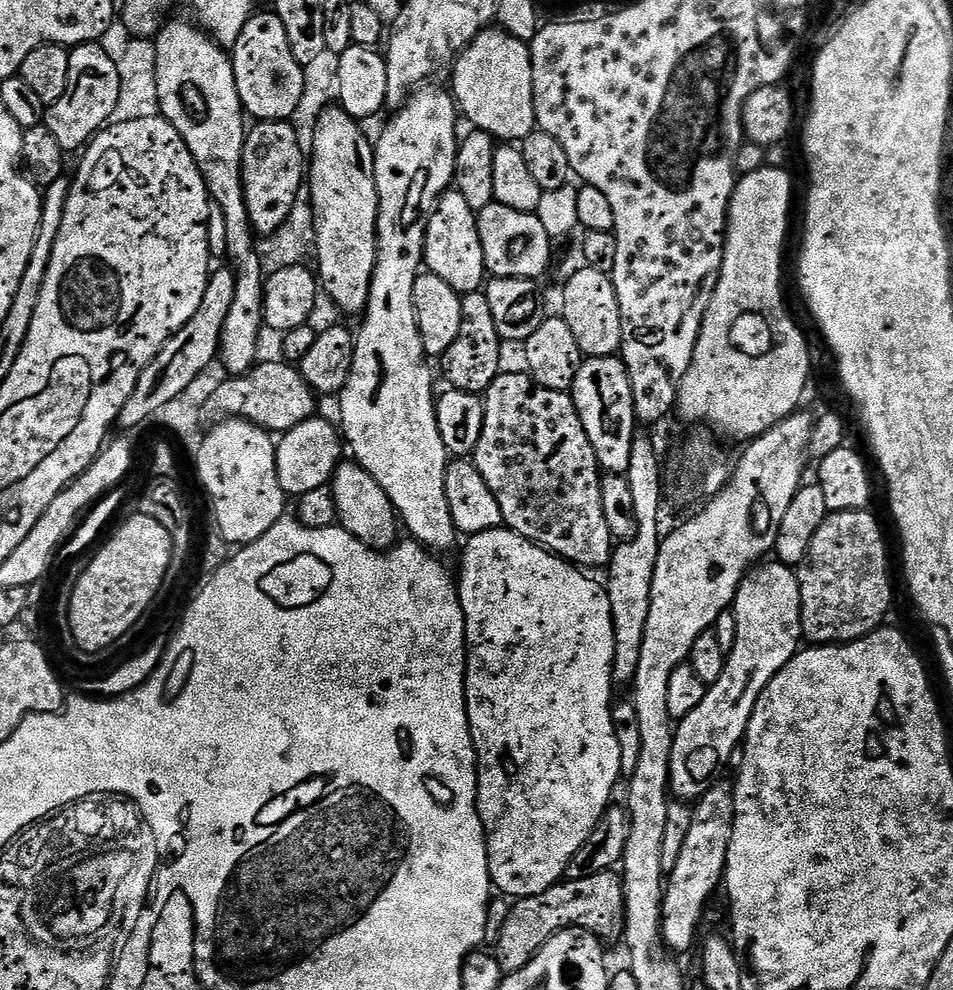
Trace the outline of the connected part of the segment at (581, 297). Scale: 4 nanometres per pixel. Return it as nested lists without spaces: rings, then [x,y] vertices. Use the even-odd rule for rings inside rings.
[[[580,266],[564,288],[562,315],[570,330],[574,330],[574,338],[585,357],[615,356],[619,353],[622,342],[622,318],[609,273]]]

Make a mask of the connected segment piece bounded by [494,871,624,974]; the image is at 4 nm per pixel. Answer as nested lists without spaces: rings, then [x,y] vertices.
[[[615,871],[594,874],[590,878],[578,878],[577,880],[565,878],[542,894],[517,899],[512,904],[506,923],[502,926],[502,934],[498,934],[498,942],[494,946],[494,955],[498,966],[506,974],[522,970],[535,958],[538,950],[542,950],[542,946],[546,946],[546,942],[550,942],[550,938],[561,932],[563,928],[580,928],[584,932],[592,932],[604,942],[619,941],[624,934],[623,879]]]

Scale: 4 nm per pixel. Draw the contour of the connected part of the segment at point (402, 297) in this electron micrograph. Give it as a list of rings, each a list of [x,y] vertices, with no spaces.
[[[421,86],[415,89],[408,99],[391,113],[392,117],[389,118],[388,125],[380,132],[380,141],[377,139],[374,144],[376,149],[374,174],[376,175],[378,202],[380,203],[378,206],[378,226],[376,227],[376,265],[374,266],[374,274],[370,282],[368,305],[365,306],[362,313],[364,325],[361,326],[360,332],[358,328],[358,331],[355,333],[356,349],[354,350],[354,362],[350,366],[350,378],[346,378],[346,386],[339,392],[338,401],[340,400],[341,421],[339,420],[339,423],[342,425],[342,436],[350,449],[350,456],[352,452],[351,459],[355,463],[361,464],[370,474],[370,478],[374,478],[374,482],[378,482],[378,486],[382,486],[382,490],[386,490],[386,494],[390,498],[390,502],[395,506],[407,535],[411,539],[423,544],[425,548],[433,553],[441,554],[440,552],[448,552],[455,546],[458,533],[450,518],[450,502],[446,502],[446,470],[450,463],[450,454],[442,442],[442,434],[438,434],[436,401],[434,399],[434,391],[432,392],[432,372],[424,365],[426,357],[420,331],[418,330],[418,322],[416,321],[416,311],[414,310],[414,282],[417,276],[420,275],[424,263],[424,235],[428,229],[428,218],[435,210],[436,203],[440,201],[440,197],[449,191],[456,175],[456,149],[458,147],[456,116],[458,120],[458,105],[451,91],[444,89],[443,92],[440,88],[428,87],[432,86]]]

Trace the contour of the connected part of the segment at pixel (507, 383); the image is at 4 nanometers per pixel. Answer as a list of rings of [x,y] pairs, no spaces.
[[[504,370],[494,378],[494,382],[488,387],[483,402],[484,429],[482,430],[482,438],[478,438],[478,446],[470,459],[475,464],[478,474],[482,474],[482,478],[486,478],[486,486],[490,486],[490,490],[494,490],[494,498],[498,498],[498,506],[502,506],[504,524],[522,538],[526,538],[542,548],[547,548],[555,556],[567,560],[569,564],[575,564],[584,570],[607,569],[608,561],[612,559],[614,541],[610,534],[610,526],[606,526],[606,510],[602,510],[602,486],[600,485],[602,469],[594,454],[594,446],[590,446],[590,438],[586,438],[586,430],[582,430],[582,418],[578,418],[578,410],[574,406],[571,395],[568,392],[550,390],[546,386],[542,386],[537,380],[533,380],[527,371],[508,372],[508,370]]]

